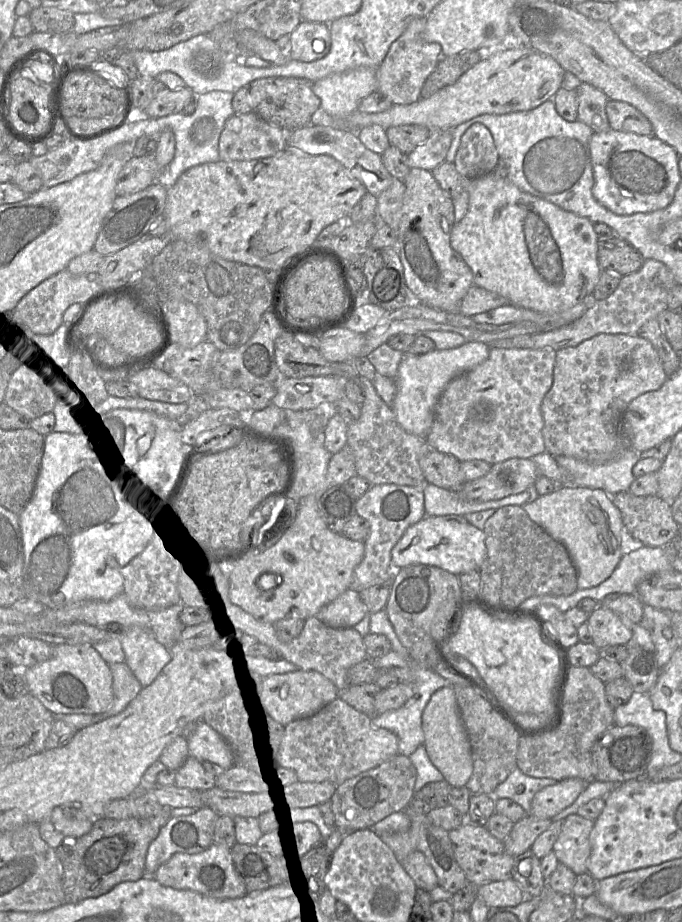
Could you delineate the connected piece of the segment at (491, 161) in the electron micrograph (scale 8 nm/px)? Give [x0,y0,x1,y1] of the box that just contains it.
[453,124,500,181]

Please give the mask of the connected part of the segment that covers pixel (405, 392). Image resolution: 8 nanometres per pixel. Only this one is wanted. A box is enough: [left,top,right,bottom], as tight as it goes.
[391,342,490,438]

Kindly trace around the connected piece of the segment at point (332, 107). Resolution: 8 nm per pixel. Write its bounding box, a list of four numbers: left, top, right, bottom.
[312,67,378,117]

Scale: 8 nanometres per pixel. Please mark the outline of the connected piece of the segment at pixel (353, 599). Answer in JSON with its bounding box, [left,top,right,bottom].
[317,589,369,628]

